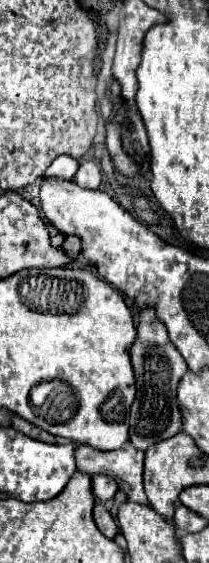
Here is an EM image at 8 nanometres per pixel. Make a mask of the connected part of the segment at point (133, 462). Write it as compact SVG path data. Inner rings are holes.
M131 441L115 451L101 451L91 445L81 445L75 451L75 459L77 469L83 473L105 473L117 481L119 489L123 489L131 501L149 505L143 491L143 451L135 449Z

